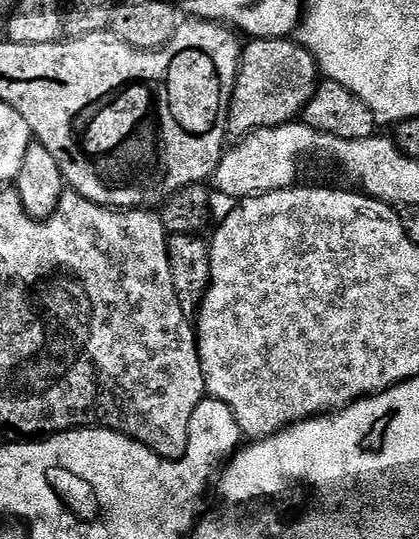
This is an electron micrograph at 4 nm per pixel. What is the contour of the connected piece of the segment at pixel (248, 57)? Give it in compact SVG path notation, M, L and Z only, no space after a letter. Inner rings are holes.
M288 38L251 39L242 50L240 75L236 77L232 111L228 117L229 135L253 134L262 128L297 121L316 95L321 78L315 56L299 41Z

